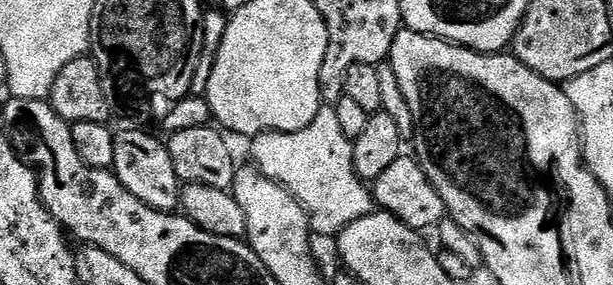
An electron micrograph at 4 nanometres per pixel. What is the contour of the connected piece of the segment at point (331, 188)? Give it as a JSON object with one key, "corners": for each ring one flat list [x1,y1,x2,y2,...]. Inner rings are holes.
{"corners":[[333,108,319,109,310,126,296,132,266,130,253,135,253,165,265,178,279,182,304,208,315,235,333,239,344,227,372,210,372,190,354,170,354,144,340,129]]}

